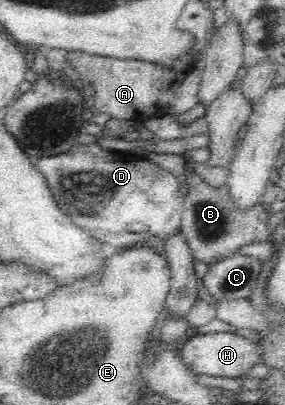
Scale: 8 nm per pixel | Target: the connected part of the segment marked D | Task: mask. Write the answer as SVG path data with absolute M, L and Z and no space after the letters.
M97 143L75 145L67 152L35 161L38 171L46 177L58 207L74 224L104 242L113 252L145 246L152 237L166 240L181 228L183 196L174 174L144 157L126 152L103 150Z

